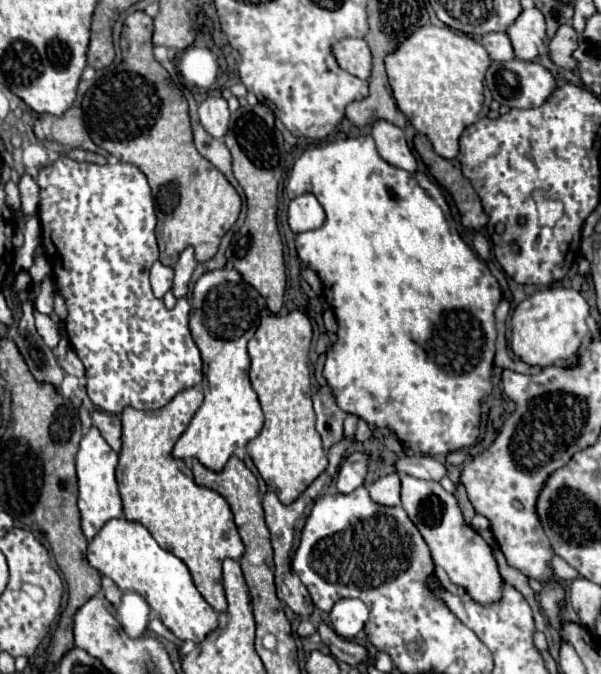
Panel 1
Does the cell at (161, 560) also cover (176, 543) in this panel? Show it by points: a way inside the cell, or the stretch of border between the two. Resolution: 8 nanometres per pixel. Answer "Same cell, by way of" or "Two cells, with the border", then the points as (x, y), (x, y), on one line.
Two cells, with the border (141, 524), (149, 530), (149, 533), (153, 535), (155, 541), (163, 549), (171, 551), (173, 555), (176, 555), (181, 561), (185, 562), (195, 582)

